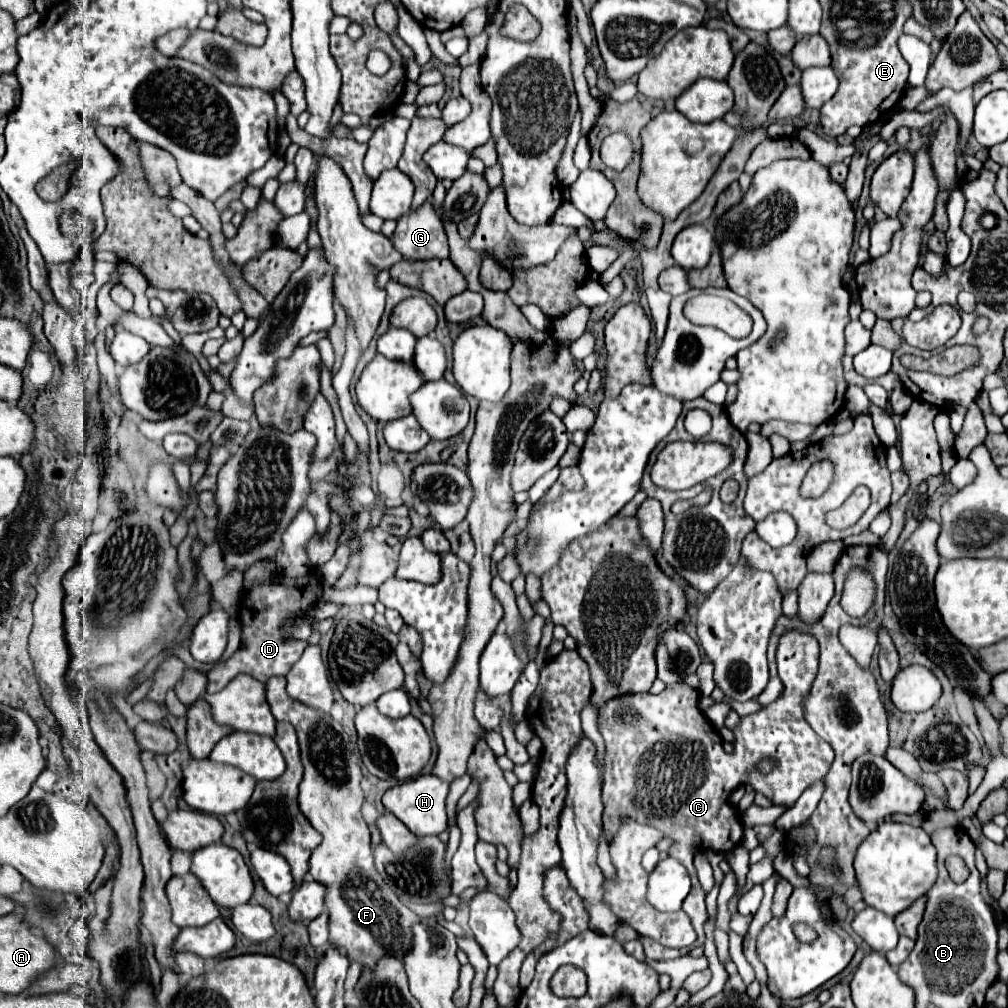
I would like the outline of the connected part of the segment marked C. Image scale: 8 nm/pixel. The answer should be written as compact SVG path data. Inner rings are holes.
M790 631L788 635L784 633L776 661L784 683L784 695L760 713L740 719L740 725L734 729L736 743L731 754L722 749L720 733L698 709L700 691L682 681L668 685L660 695L628 693L610 699L598 715L598 729L606 745L602 787L602 827L606 843L610 845L614 839L618 825L622 825L622 817L634 817L640 825L650 825L672 839L668 857L680 861L692 879L692 889L684 899L682 911L692 919L692 927L698 935L694 947L704 945L704 921L708 915L704 891L698 879L694 879L692 855L694 849L716 853L734 849L730 837L730 831L734 829L734 807L726 805L728 795L738 785L748 784L754 791L764 793L774 805L792 807L806 787L826 777L834 761L832 747L812 731L802 715L802 699L810 691L818 671L818 641L796 631ZM700 749L706 755L706 761L702 761L702 773L692 773L696 755L700 763ZM768 755L778 761L778 769L770 775L760 775L756 763Z

